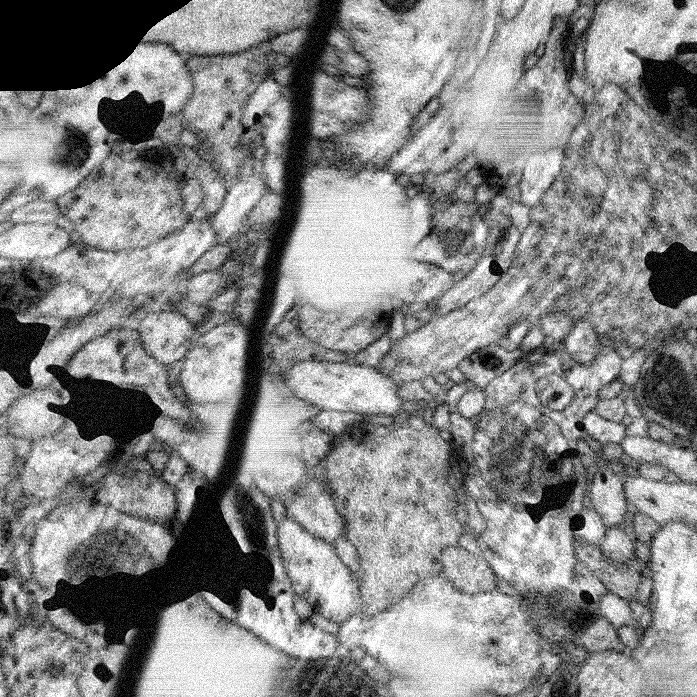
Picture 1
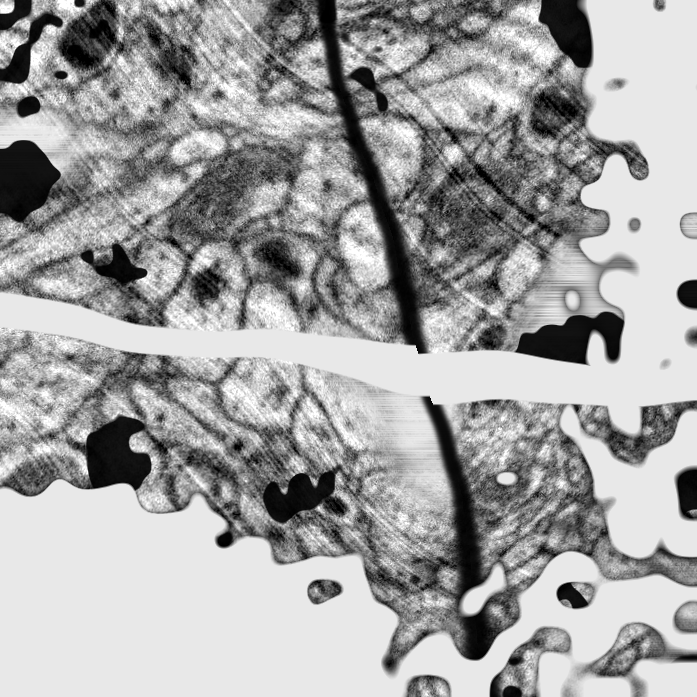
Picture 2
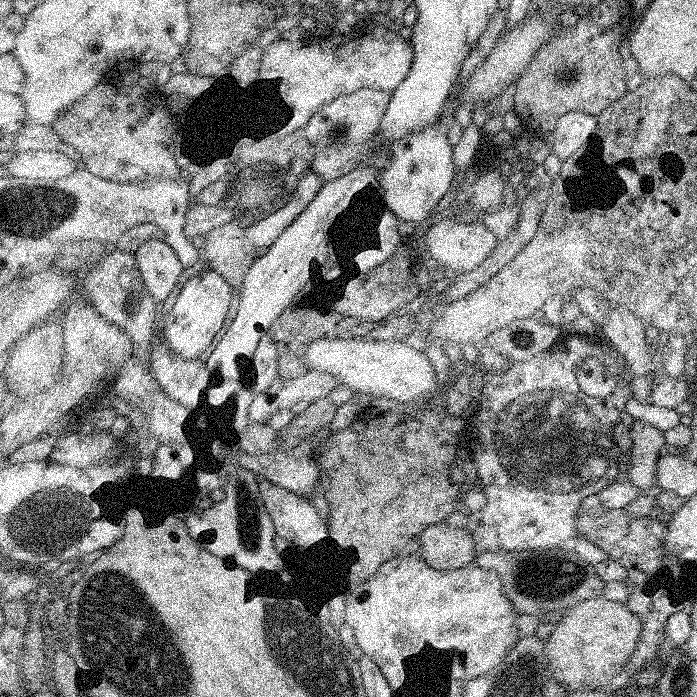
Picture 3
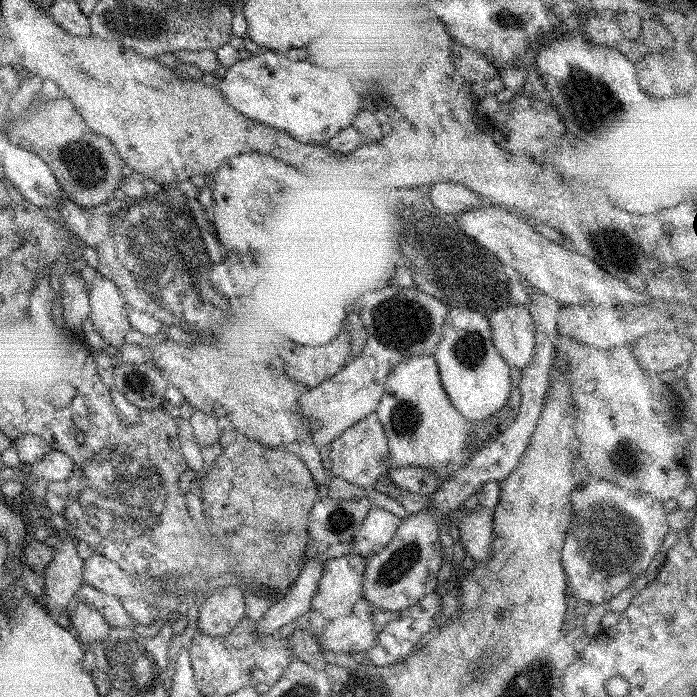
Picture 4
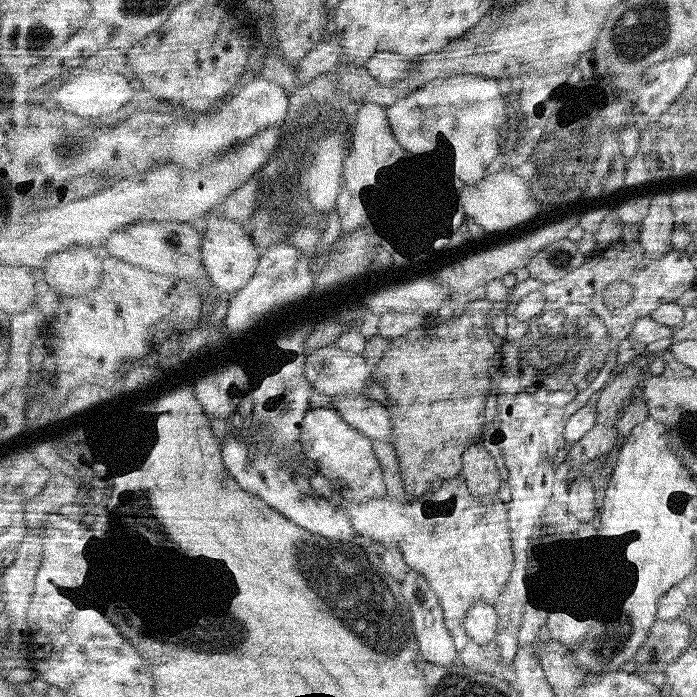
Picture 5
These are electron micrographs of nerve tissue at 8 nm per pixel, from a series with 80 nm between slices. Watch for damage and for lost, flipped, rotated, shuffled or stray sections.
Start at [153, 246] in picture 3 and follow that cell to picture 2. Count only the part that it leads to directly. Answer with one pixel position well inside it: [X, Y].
[160, 267]

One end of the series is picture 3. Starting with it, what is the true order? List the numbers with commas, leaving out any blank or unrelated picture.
3, 1, 5, 2, 4

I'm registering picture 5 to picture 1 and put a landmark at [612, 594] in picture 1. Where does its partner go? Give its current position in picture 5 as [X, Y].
[583, 486]

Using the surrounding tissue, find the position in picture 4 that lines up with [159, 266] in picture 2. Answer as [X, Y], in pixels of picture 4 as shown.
[512, 326]

